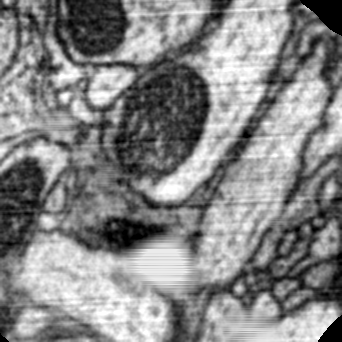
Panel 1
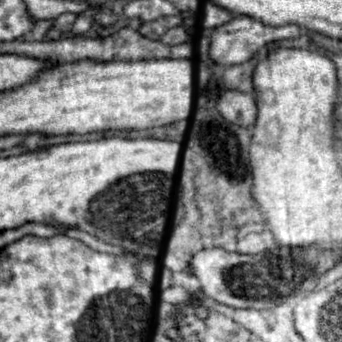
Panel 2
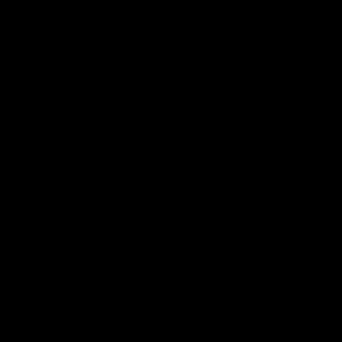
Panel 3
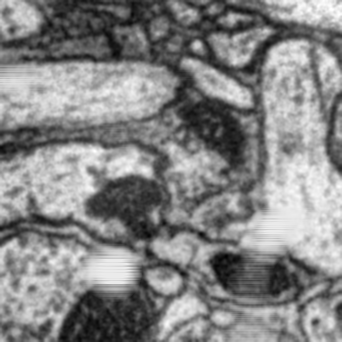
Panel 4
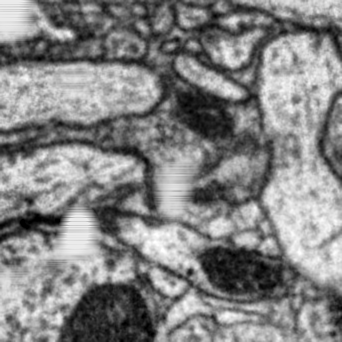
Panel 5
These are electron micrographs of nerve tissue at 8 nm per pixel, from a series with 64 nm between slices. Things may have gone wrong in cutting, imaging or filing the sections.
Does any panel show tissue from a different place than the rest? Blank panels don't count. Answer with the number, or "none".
none

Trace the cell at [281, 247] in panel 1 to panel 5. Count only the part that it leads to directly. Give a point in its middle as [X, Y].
[163, 20]

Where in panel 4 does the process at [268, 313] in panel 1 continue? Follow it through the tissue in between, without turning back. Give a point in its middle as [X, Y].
[233, 19]

